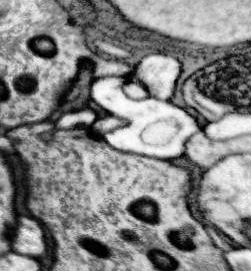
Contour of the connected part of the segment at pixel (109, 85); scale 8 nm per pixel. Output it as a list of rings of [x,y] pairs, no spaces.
[[[104,77],[92,83],[90,99],[98,103],[108,115],[116,115],[126,121],[124,127],[114,129],[104,135],[104,139],[120,151],[156,157],[156,159],[178,159],[184,157],[186,143],[192,135],[200,131],[200,125],[196,119],[186,113],[182,107],[176,107],[172,101],[160,101],[160,99],[130,99],[124,92],[123,86],[131,79],[126,77]]]

